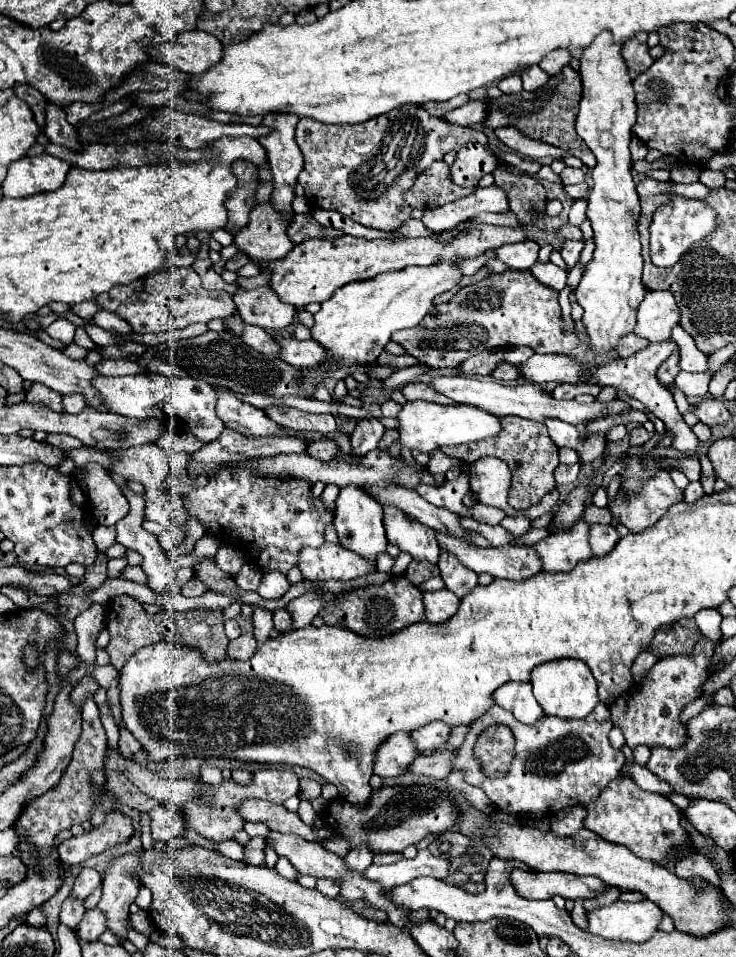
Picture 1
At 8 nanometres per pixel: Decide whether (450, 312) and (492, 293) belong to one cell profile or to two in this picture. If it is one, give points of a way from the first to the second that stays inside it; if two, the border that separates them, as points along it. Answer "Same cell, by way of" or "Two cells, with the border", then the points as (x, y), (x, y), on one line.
Same cell, by way of (470, 304)

